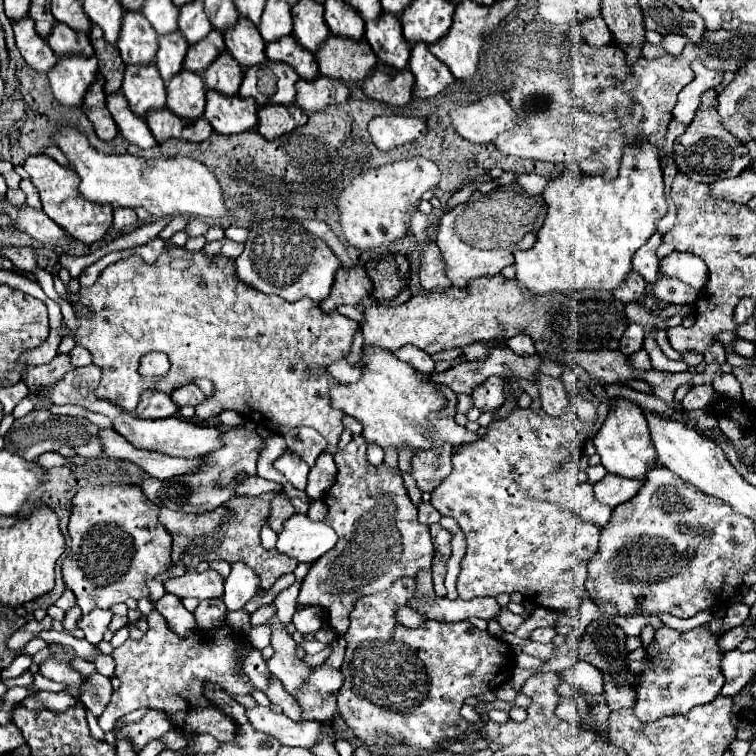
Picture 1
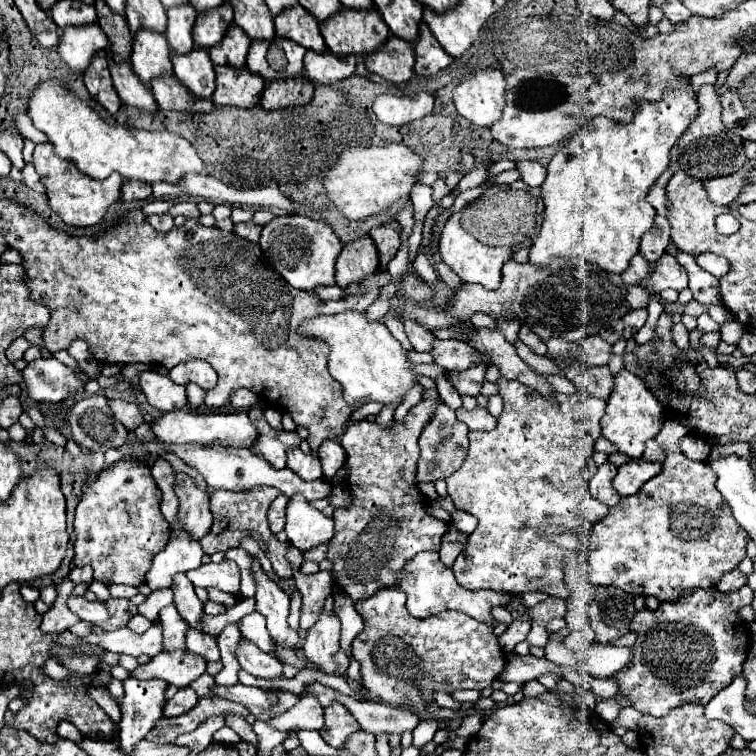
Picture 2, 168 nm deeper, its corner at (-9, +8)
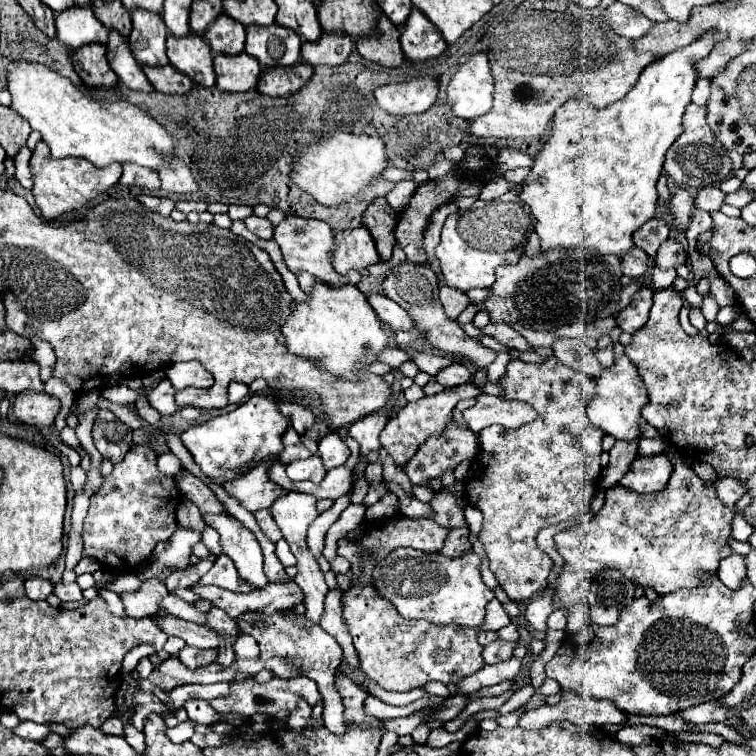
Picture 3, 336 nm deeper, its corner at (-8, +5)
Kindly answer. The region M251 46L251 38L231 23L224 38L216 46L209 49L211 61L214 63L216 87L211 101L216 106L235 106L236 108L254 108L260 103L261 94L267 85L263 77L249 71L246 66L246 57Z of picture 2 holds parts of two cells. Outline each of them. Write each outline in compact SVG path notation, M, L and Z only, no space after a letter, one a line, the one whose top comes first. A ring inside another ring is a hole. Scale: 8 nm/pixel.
M231 23L224 38L216 46L209 49L211 61L214 65L242 68L246 65L246 57L251 46L251 38Z
M214 65L216 87L211 101L216 106L254 108L260 103L261 94L267 85L263 77L242 68Z

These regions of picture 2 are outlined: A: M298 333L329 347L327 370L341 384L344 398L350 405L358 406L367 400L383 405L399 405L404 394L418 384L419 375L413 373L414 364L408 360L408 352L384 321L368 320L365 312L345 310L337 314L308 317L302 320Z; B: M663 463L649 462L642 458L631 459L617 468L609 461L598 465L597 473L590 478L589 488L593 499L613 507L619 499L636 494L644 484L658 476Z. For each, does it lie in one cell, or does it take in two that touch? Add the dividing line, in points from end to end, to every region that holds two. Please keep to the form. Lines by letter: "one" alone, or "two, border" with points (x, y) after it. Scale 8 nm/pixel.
A: one
B: two, border (618, 468), (611, 483), (612, 487), (622, 496)

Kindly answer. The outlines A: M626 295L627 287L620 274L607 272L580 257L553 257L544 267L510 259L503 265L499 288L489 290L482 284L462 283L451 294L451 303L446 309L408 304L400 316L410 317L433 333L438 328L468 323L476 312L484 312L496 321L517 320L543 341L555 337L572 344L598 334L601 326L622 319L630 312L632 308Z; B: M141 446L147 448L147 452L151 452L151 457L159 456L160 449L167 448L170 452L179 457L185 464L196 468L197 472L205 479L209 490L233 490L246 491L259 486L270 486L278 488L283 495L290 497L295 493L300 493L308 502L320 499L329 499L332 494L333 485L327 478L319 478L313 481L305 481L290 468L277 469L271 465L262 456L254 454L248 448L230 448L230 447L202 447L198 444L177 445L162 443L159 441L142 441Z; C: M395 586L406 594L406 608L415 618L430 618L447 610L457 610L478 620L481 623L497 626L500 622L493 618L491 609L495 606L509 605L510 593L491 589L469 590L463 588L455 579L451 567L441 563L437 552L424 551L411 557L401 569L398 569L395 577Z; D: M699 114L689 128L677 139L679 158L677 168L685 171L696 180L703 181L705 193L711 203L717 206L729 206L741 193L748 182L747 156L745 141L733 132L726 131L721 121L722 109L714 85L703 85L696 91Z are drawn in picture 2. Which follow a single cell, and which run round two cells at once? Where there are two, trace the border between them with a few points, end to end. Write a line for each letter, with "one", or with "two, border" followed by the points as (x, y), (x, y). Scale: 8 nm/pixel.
A: one
B: one
C: one
D: two, border (746, 166), (744, 165), (729, 175), (721, 175), (717, 178), (705, 179), (703, 181)

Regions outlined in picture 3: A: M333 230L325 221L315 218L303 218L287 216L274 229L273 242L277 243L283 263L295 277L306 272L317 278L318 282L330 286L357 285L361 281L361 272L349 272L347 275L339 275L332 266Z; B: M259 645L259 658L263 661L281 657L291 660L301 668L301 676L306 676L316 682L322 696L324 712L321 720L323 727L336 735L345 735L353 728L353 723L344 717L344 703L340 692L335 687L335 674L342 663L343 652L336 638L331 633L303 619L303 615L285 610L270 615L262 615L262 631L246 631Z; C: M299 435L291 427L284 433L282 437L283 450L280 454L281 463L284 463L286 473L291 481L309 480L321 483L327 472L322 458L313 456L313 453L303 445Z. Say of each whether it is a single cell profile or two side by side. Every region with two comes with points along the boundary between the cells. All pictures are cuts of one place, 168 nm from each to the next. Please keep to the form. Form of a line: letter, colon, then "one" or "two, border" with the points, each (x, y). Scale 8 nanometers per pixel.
A: one
B: one
C: two, border (312, 456), (292, 460), (285, 466)

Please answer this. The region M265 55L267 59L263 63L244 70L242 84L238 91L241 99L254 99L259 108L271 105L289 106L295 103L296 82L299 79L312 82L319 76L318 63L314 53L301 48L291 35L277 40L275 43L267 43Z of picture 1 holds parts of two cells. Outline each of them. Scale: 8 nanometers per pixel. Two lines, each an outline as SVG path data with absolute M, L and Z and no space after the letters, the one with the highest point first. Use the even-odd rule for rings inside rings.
M291 35L277 40L275 43L267 43L265 55L267 59L273 62L288 64L296 71L301 80L312 82L319 76L318 63L314 53L301 48Z
M266 59L256 67L244 70L238 96L241 99L254 99L259 108L289 106L295 103L298 80L298 74L288 64Z

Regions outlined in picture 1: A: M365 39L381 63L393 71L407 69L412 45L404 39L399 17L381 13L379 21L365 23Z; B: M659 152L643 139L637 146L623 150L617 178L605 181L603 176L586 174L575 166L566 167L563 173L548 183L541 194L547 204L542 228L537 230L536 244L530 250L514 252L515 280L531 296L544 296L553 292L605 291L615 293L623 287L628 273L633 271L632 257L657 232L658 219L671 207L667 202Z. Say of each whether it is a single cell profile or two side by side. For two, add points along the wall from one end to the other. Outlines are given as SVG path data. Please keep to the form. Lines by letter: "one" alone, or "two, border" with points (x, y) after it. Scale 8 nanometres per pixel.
A: one
B: one

